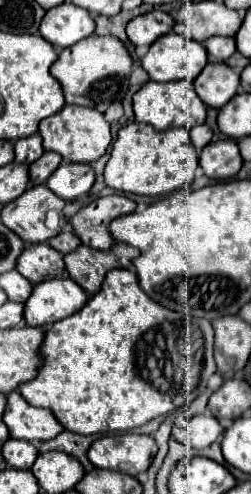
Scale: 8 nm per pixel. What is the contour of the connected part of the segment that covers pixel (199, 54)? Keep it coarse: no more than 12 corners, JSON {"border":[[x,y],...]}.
{"border":[[168,32],[140,62],[154,82],[196,80],[200,42]]}

